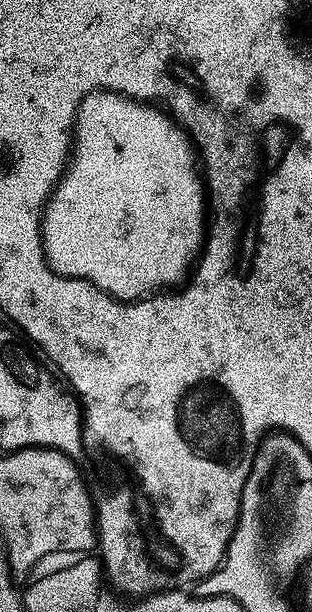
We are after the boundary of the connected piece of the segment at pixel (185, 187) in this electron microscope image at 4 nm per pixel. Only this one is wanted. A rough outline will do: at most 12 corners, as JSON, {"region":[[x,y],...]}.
{"region":[[98,91],[41,215],[59,275],[190,276],[207,186],[164,108]]}

